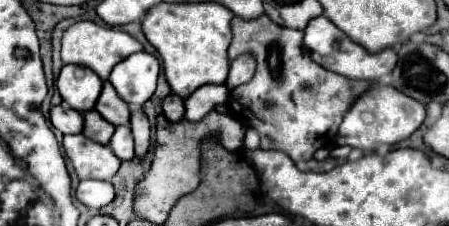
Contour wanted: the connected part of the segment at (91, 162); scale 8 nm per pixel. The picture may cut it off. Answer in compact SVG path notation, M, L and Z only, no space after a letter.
M82 134L64 136L62 144L80 180L110 180L120 168L120 160L110 146L102 146Z

